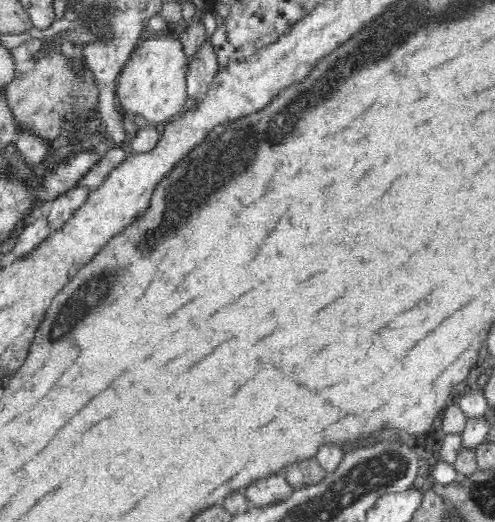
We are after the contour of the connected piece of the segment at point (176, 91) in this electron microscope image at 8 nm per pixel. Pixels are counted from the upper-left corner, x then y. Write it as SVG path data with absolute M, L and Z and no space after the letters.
M176 32L153 33L151 39L144 41L130 54L125 62L116 91L117 102L121 102L128 115L140 114L149 124L160 126L168 119L178 115L189 102L187 74L191 63L190 54Z

